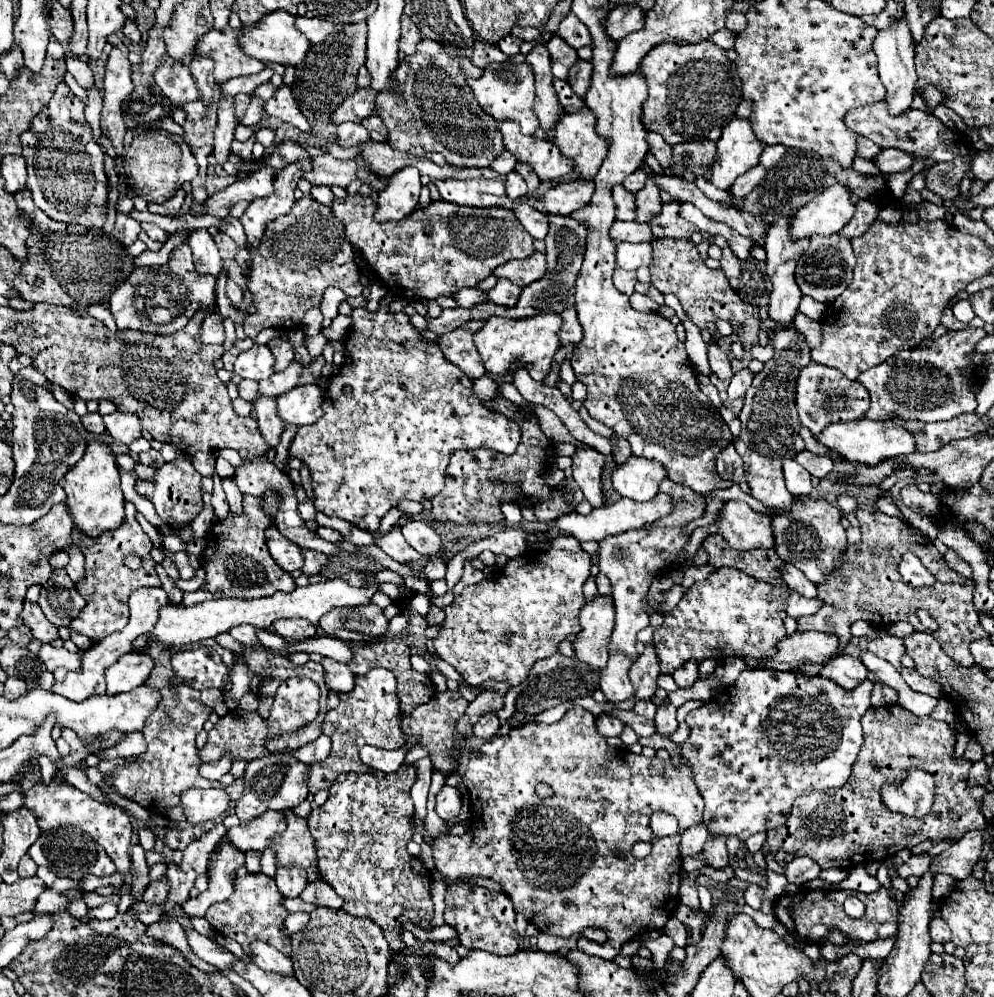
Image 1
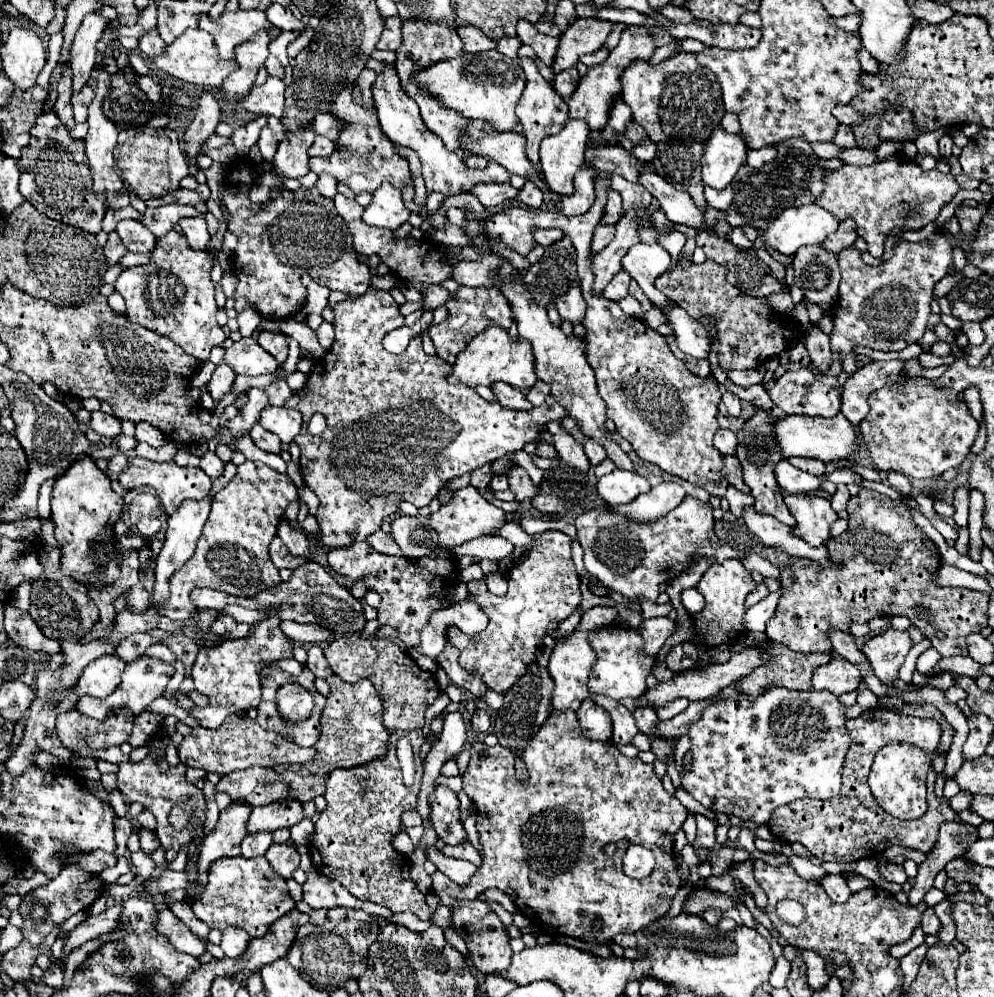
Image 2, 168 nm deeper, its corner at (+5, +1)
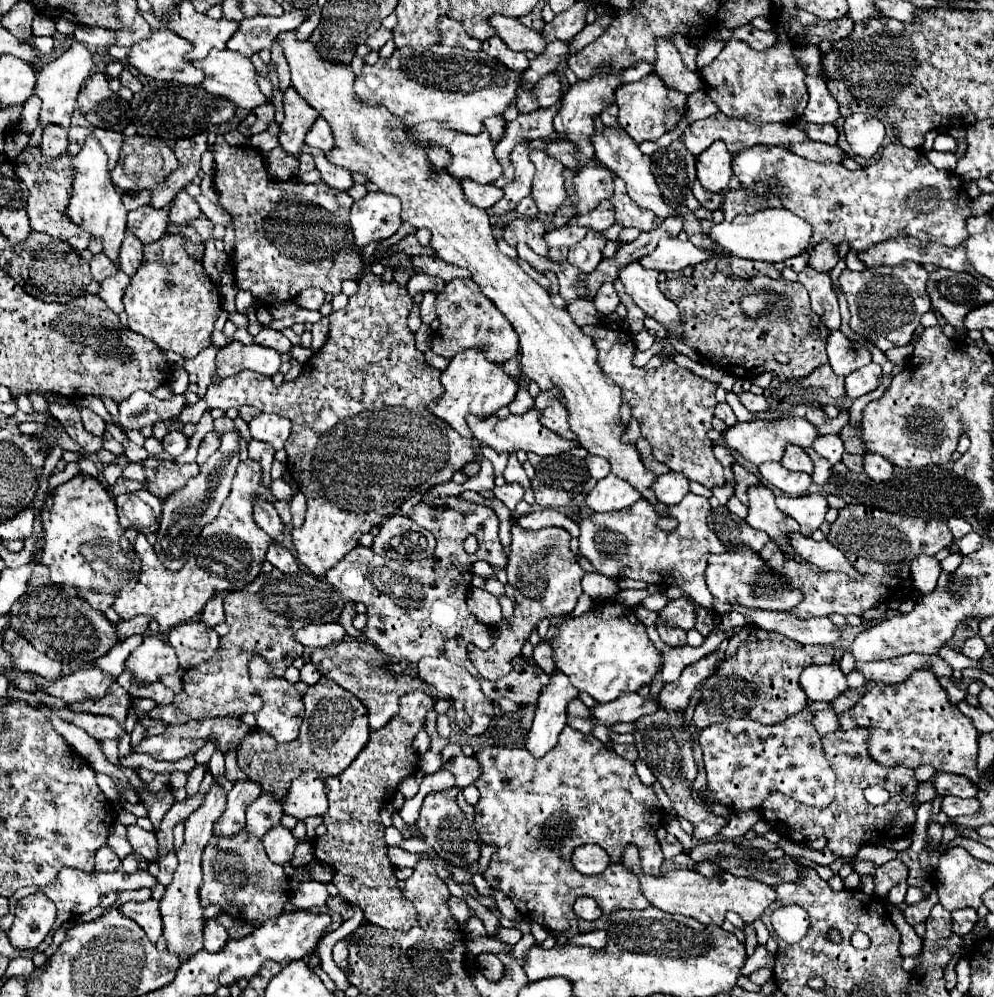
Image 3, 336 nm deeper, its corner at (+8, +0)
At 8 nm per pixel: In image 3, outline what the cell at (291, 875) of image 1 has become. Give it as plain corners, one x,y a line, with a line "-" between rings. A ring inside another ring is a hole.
277,825
275,829
271,829
271,833
267,833
267,837
263,837
263,845
273,863
283,865
283,867
291,865
297,841
289,829

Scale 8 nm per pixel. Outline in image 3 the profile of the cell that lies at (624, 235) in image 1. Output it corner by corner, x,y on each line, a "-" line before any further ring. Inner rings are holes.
589,231
585,235
583,241
579,241
579,245
573,245
569,249
569,263
575,265
579,271
583,273
591,273
599,261
603,259
603,249
607,245
607,239
605,235
601,233
595,233
595,231

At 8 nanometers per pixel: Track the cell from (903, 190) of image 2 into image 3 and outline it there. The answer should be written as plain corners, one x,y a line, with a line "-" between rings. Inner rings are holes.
899,143
887,145
877,163
859,171
849,171
843,165
807,161
787,147
755,145
733,157
733,173
745,189
753,187
759,179
779,179
777,191
781,193
779,197
785,197
785,207
809,221
815,229
807,251
823,239
835,245
847,241
851,249
867,251
895,237
915,237
951,247
969,237
965,221
971,217
971,199
965,185
953,173
935,169
919,149
915,151

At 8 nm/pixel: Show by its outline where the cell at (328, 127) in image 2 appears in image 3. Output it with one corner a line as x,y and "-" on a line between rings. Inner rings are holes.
319,117
319,119
315,121
315,125
311,127
311,131
309,131
307,137
305,137
305,143
311,145
311,147
321,149
321,151
325,151
325,153
333,149
331,127
329,127
329,123
327,123
323,117

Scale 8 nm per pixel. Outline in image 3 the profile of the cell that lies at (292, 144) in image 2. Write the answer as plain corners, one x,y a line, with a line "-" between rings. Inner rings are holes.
293,87
285,91
285,119
279,133
279,145
285,149
285,153
299,157
305,135
317,117
319,113

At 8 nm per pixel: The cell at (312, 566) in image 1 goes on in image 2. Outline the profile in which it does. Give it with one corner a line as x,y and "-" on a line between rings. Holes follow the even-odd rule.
286,520
278,522
278,538
288,546
294,556
308,556
308,540
300,530
294,530

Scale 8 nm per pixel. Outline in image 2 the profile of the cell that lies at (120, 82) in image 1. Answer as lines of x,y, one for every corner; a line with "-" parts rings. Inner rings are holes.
100,70
100,76
98,76
98,88
96,88
96,98
94,102
90,104
88,108
88,134
84,138
84,144
86,144
86,156
88,156
88,166
90,166
90,172
94,176
94,194
104,194
106,196
106,208
110,210
120,210
124,206
128,206
128,190
126,186
122,184
120,176
114,172
114,158
112,158
112,150
116,146
116,136
118,136
118,128
102,114
102,100
106,96
106,92
110,90
110,74

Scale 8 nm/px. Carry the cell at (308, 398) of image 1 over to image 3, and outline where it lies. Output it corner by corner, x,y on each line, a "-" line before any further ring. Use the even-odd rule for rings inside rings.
259,413
249,421
249,429
253,439
271,443
275,449
283,449
291,433
291,421
275,413

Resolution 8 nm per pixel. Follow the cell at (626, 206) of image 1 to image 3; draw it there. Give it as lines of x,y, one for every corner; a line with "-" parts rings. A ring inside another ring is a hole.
609,199
601,201
591,213
587,215
575,215
569,219
569,225
579,225
579,227
589,227
593,231
605,231
615,223
613,219
613,205

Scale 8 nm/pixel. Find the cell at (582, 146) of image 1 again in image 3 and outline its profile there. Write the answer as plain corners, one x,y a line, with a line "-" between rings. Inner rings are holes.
531,151
531,161
537,167
531,197
535,199
539,211
555,213
559,205
567,199
563,163
549,157
545,151

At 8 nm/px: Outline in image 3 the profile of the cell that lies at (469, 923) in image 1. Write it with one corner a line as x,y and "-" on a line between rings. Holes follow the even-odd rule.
481,953
477,957
477,965
479,965
479,971
491,979
491,981
499,981
503,977
503,963
499,961
499,957
495,957
493,953

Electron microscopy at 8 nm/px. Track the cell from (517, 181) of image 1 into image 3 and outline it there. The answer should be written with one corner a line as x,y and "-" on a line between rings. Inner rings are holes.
465,179
465,181
461,181
461,185
463,185
463,193
465,193
467,201
477,205
479,209
489,209
499,201
499,197
503,197
503,189
499,189
491,183
481,185
477,181

